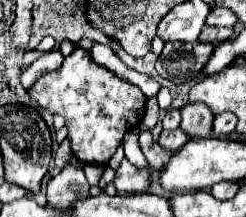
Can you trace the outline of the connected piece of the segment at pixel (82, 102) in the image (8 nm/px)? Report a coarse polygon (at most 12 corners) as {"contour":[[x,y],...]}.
{"contour":[[84,48],[28,94],[66,118],[84,164],[108,164],[140,124],[140,88]]}

